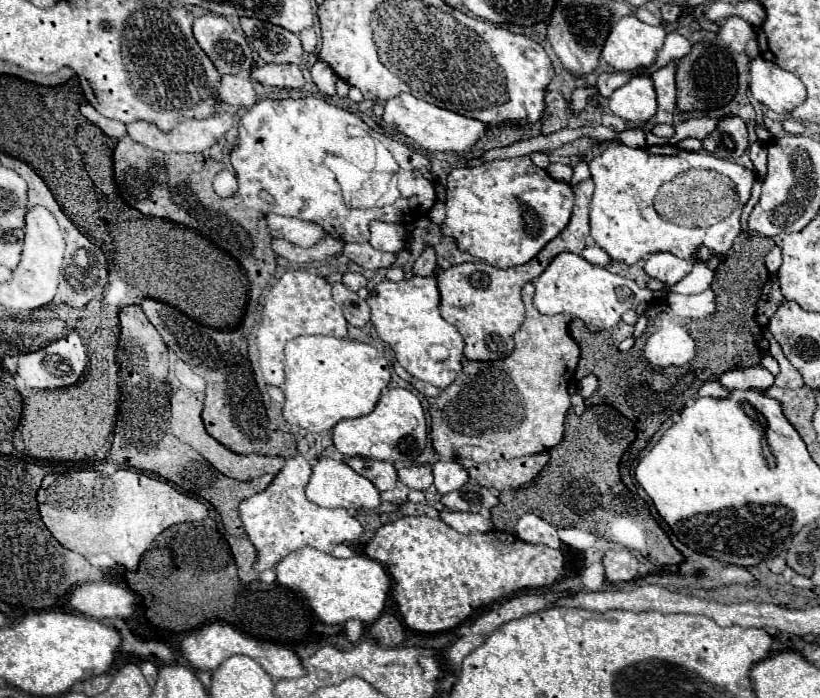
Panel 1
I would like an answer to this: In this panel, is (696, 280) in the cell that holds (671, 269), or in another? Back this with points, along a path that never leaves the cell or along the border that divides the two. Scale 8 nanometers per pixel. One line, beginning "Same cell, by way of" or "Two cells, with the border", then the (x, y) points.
Two cells, with the border (648, 278), (658, 279), (663, 283), (675, 285), (675, 283), (678, 283), (691, 273), (692, 266), (695, 263)

